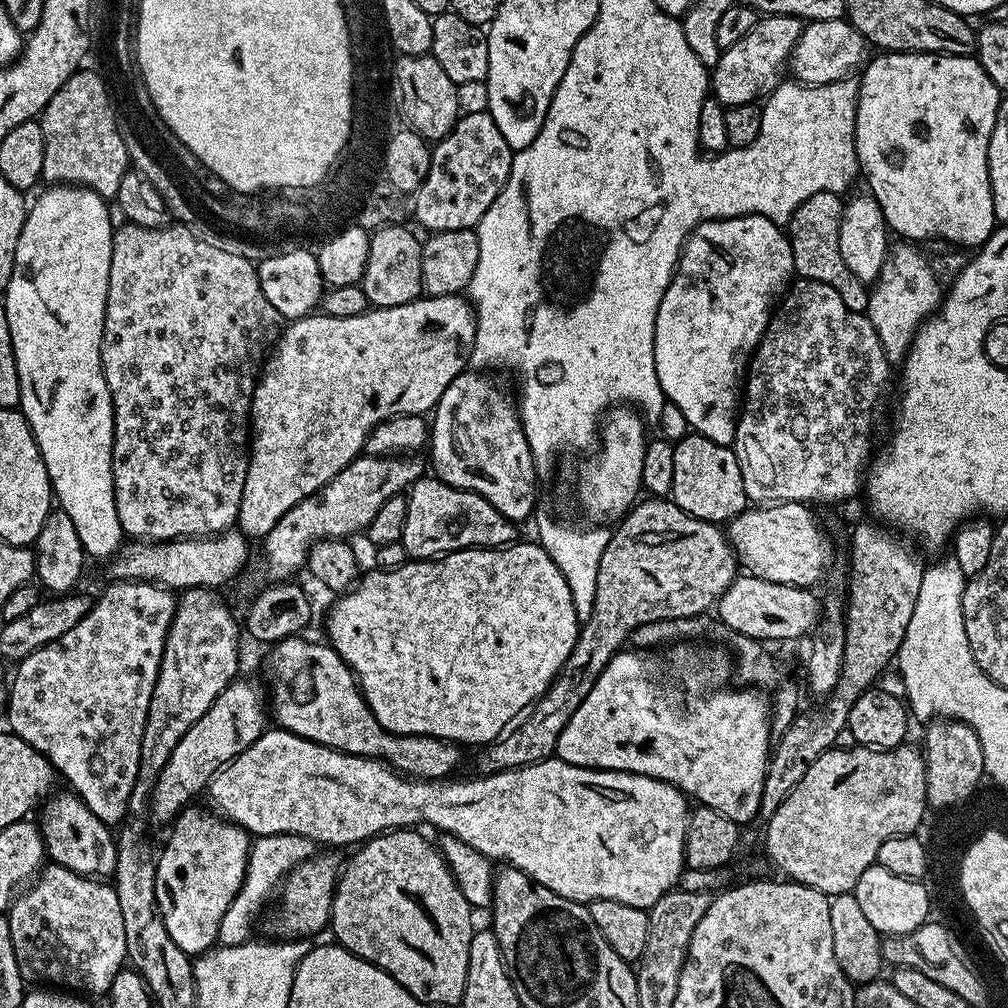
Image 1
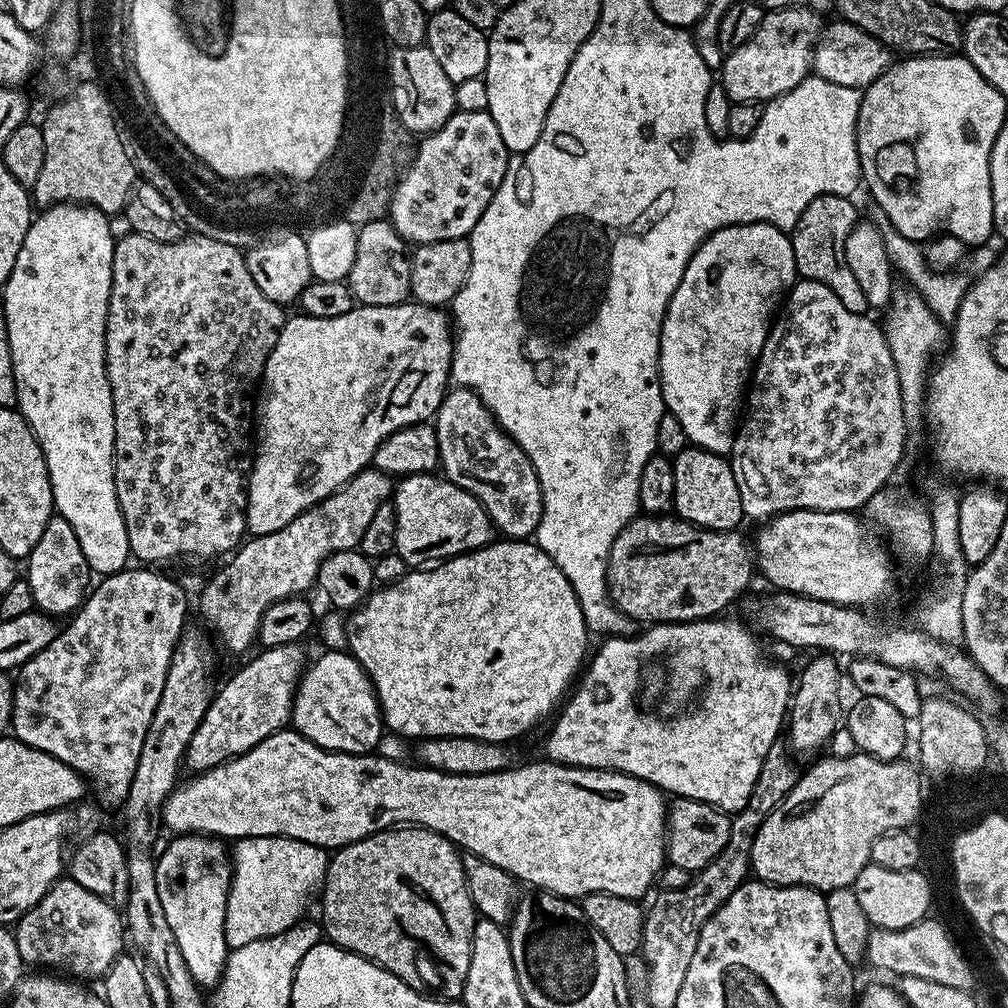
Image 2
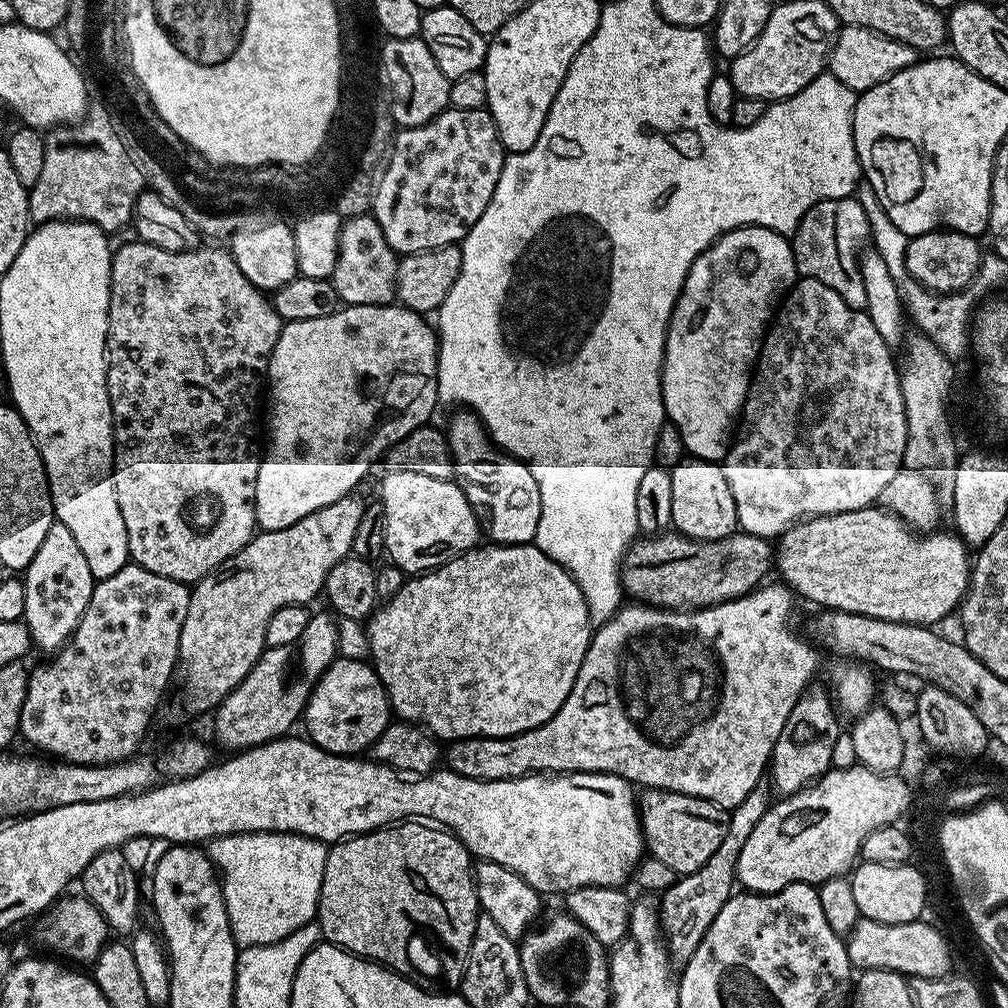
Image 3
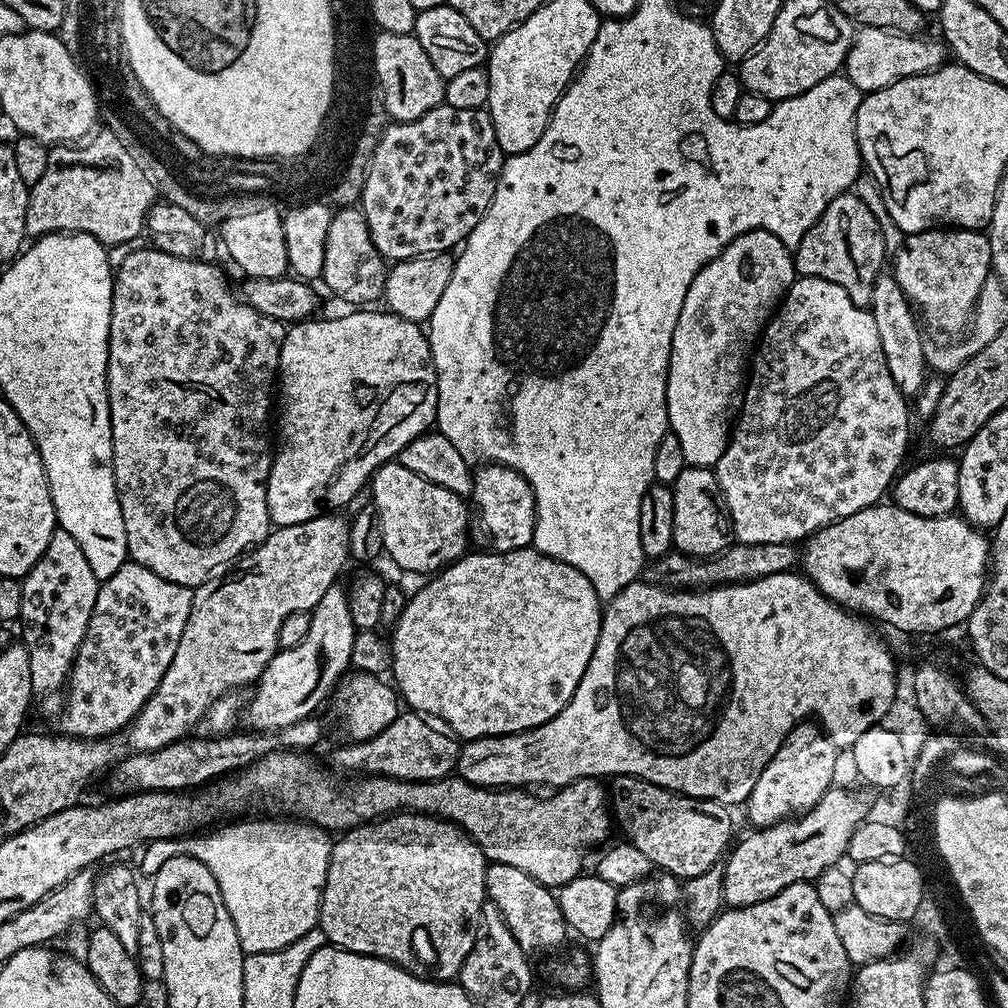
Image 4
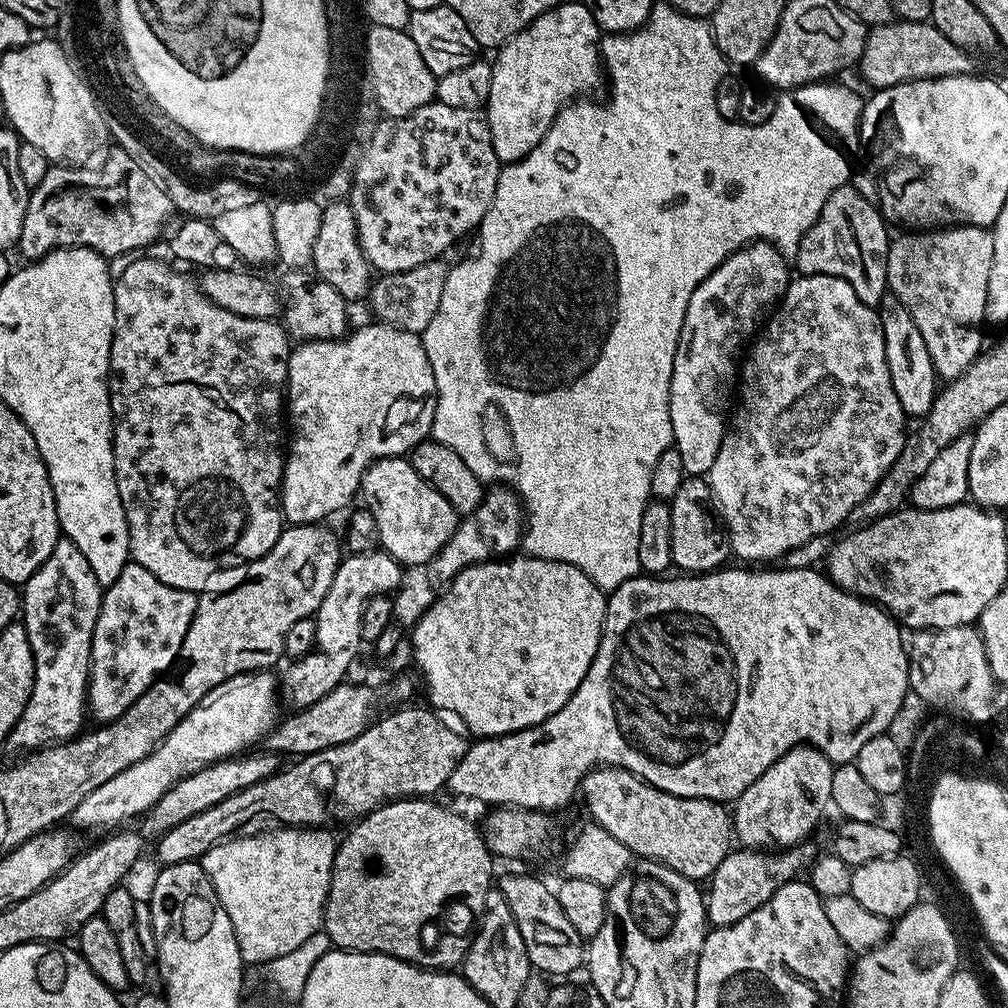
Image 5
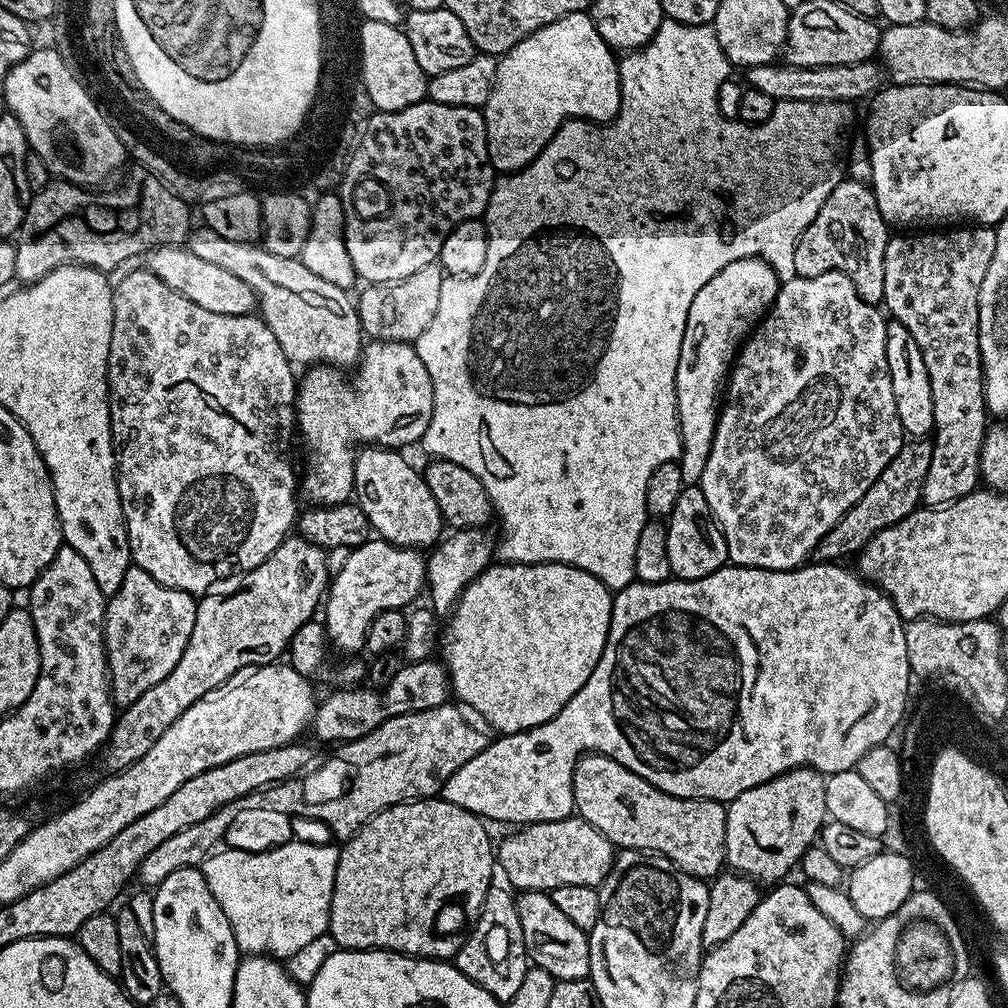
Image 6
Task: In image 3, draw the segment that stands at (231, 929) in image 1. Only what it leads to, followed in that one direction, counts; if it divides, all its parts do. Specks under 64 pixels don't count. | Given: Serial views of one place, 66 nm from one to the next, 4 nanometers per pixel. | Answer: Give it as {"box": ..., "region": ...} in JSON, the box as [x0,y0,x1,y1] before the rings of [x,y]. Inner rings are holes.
{"box":[206,832,329,948],"region":[[[235,832],[232,836],[217,836],[215,840],[207,841],[206,851],[212,863],[218,869],[219,879],[222,881],[222,891],[224,893],[224,905],[228,921],[232,927],[232,936],[236,939],[240,948],[249,948],[250,946],[266,946],[279,940],[285,940],[294,930],[302,926],[313,923],[316,918],[316,907],[318,898],[322,890],[322,874],[326,870],[326,858],[328,857],[329,845],[322,840],[315,840],[309,836],[299,836],[296,832]]]}

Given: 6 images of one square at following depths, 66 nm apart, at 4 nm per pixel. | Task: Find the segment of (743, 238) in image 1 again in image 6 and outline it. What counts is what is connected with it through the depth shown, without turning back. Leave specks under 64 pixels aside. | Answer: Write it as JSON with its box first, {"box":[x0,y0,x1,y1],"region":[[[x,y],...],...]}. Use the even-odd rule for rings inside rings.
{"box":[676,258,781,486],"region":[[[738,258],[738,262],[730,262],[730,266],[722,266],[722,270],[718,270],[718,274],[714,274],[698,294],[694,294],[694,302],[690,302],[676,375],[676,413],[682,438],[678,463],[686,486],[700,483],[702,470],[706,470],[706,458],[710,458],[710,446],[714,446],[722,397],[732,366],[746,334],[755,332],[760,321],[767,316],[780,292],[781,283],[776,271],[762,258]]]}

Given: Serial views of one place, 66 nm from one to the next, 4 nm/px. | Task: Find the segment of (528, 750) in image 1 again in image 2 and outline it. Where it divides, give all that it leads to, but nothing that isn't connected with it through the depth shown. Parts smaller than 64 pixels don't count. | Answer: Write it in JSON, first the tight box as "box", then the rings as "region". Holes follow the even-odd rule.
{"box":[607,514,754,625],"region":[[[647,514],[637,515],[629,524],[620,531],[618,538],[614,538],[612,549],[608,555],[607,562],[607,586],[608,595],[611,596],[613,604],[616,606],[617,612],[624,613],[625,616],[633,621],[645,620],[645,625],[653,624],[679,624],[686,620],[706,620],[716,618],[721,615],[723,608],[728,608],[732,604],[732,600],[736,600],[748,588],[748,583],[752,580],[752,572],[754,576],[754,552],[746,541],[740,537],[739,531],[731,532],[715,532],[709,528],[699,528],[696,524],[691,524],[689,520],[681,520],[672,514],[663,516],[649,516]]]}

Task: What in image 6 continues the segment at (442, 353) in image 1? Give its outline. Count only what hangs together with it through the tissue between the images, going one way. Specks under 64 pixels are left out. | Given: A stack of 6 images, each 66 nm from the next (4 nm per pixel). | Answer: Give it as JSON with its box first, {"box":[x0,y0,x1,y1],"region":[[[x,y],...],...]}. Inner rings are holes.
{"box":[296,340,434,506],"region":[[[372,340],[363,345],[358,363],[355,365],[356,377],[352,380],[352,385],[348,385],[339,376],[337,369],[332,366],[312,366],[307,369],[305,376],[301,375],[296,389],[296,427],[299,435],[304,435],[304,452],[308,455],[308,461],[302,464],[302,496],[309,501],[312,506],[327,506],[329,504],[343,504],[353,495],[354,492],[354,462],[356,454],[361,446],[379,446],[381,448],[391,448],[393,450],[404,450],[407,444],[419,445],[426,434],[426,426],[430,426],[430,418],[434,410],[434,386],[430,378],[430,370],[426,370],[426,362],[418,358],[415,347],[406,342],[394,342],[393,340]]]}

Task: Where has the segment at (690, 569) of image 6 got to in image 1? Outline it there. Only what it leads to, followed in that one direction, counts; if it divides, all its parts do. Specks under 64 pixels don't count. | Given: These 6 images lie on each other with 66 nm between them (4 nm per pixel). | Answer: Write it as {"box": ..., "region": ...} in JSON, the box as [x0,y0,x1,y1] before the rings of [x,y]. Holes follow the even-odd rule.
{"box":[670,434,750,526],"region":[[[689,434],[675,441],[674,450],[674,486],[670,499],[686,514],[699,520],[720,526],[742,514],[749,507],[750,501],[746,494],[746,486],[742,486],[742,470],[738,466],[735,447],[718,442],[710,442],[710,438]]]}

